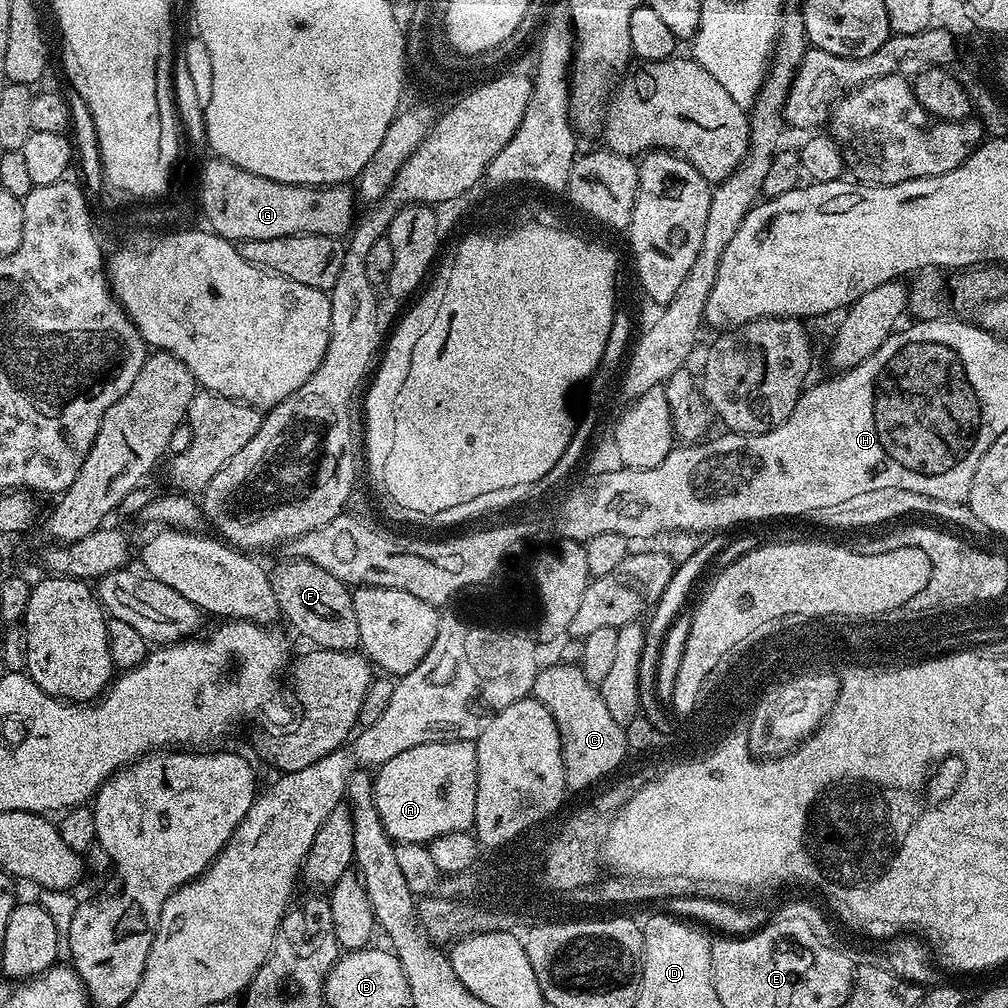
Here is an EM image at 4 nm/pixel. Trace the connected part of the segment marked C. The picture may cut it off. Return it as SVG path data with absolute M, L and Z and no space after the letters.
M579 663L552 664L549 668L541 667L534 678L531 695L538 702L542 702L542 706L546 706L546 710L550 710L550 714L558 726L564 754L566 782L573 793L580 792L583 788L598 783L603 776L610 775L623 762L624 755L629 755L630 749L624 737L625 725L614 722L614 718L610 718L610 709L607 708L606 702L602 702L599 687L590 683Z

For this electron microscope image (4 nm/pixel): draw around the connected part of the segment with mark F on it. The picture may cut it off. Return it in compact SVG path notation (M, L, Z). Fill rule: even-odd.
M284 558L281 564L271 565L268 573L270 586L274 586L274 598L280 607L280 616L288 619L302 635L318 648L329 648L339 652L359 649L358 619L349 585L334 574L314 566L309 560Z

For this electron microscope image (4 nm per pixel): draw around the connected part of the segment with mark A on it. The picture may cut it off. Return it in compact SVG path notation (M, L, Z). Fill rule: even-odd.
M443 740L402 750L390 762L379 765L372 793L380 821L393 841L427 845L451 832L467 832L476 823L476 745L470 740Z

